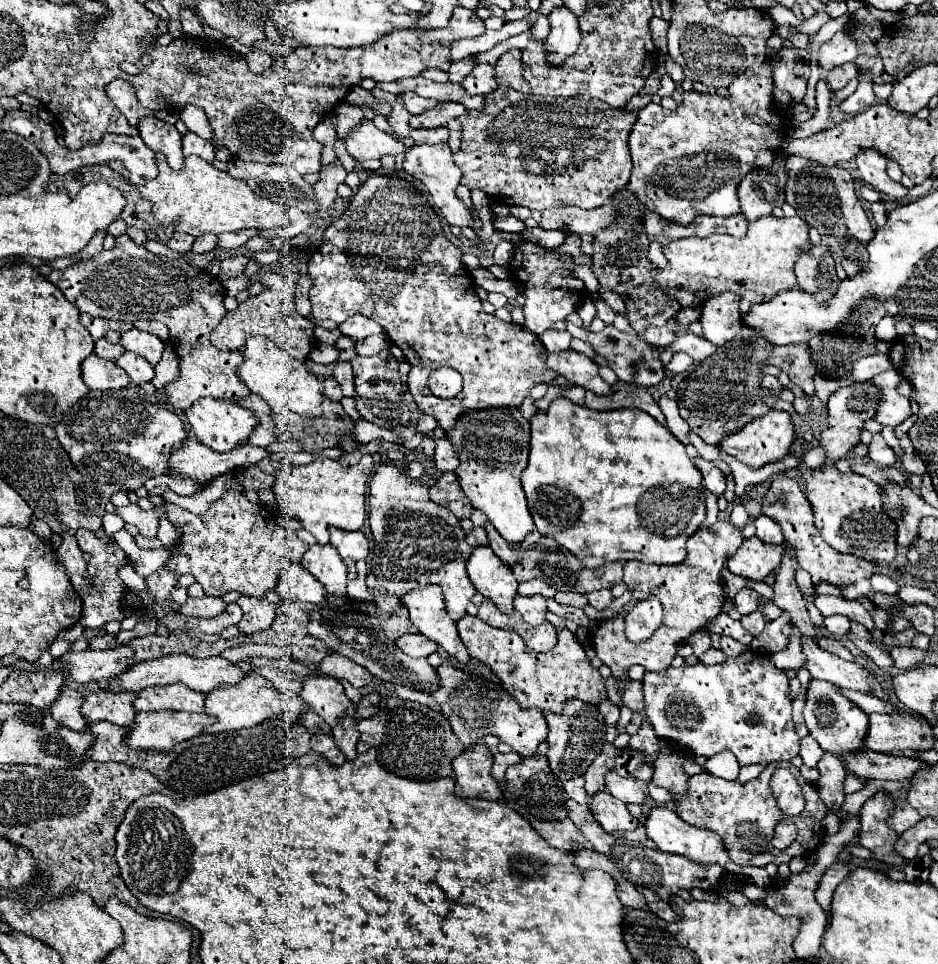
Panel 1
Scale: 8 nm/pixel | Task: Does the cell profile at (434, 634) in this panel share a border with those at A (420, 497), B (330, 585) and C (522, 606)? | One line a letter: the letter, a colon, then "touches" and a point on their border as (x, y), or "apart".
A: touches (443, 598)
B: apart
C: apart

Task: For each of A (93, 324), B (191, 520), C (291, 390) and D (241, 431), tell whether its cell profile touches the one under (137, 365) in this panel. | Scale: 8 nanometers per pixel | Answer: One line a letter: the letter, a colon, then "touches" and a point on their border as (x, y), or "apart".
A: apart
B: apart
C: apart
D: apart

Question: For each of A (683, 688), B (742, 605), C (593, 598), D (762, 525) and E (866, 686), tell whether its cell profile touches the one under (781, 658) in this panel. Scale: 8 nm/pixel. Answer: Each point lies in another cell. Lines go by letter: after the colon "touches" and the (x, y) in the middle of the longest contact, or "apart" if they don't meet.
A: touches (774, 664)
B: apart
C: apart
D: apart
E: touches (802, 652)

